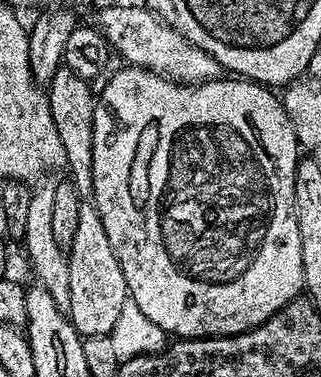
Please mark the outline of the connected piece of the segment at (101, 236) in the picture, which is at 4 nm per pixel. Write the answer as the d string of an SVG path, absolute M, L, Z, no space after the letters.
M59 66L54 77L50 79L45 89L46 101L52 110L52 122L56 122L56 134L60 134L60 146L66 151L66 167L68 179L74 184L82 203L79 206L79 222L72 246L68 251L68 302L70 307L68 315L72 326L79 336L108 336L112 326L120 315L120 310L128 302L124 270L120 270L120 262L116 262L116 254L112 254L112 242L108 242L108 234L104 231L104 222L100 222L100 214L94 209L93 203L86 202L94 195L92 190L92 122L94 121L94 106L96 92L91 81L80 78L72 69Z

